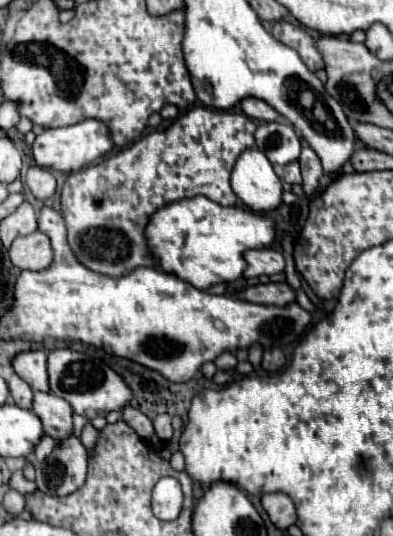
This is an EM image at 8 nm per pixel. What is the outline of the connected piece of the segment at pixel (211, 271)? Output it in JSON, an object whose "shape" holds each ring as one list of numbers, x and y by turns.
{"shape":[[198,195,198,197,192,197,192,199,166,203,160,209,156,209,148,219,144,237,146,237,146,243,150,247,150,253,158,261,160,271,176,275,182,281,188,281,198,289,208,289,210,285,228,283,228,281,234,281,242,275,242,271,246,269,246,261,242,259,242,253,246,249,268,247,274,239,274,221,264,217,264,215,256,215,248,209,222,207,214,201,210,201,208,197]]}

